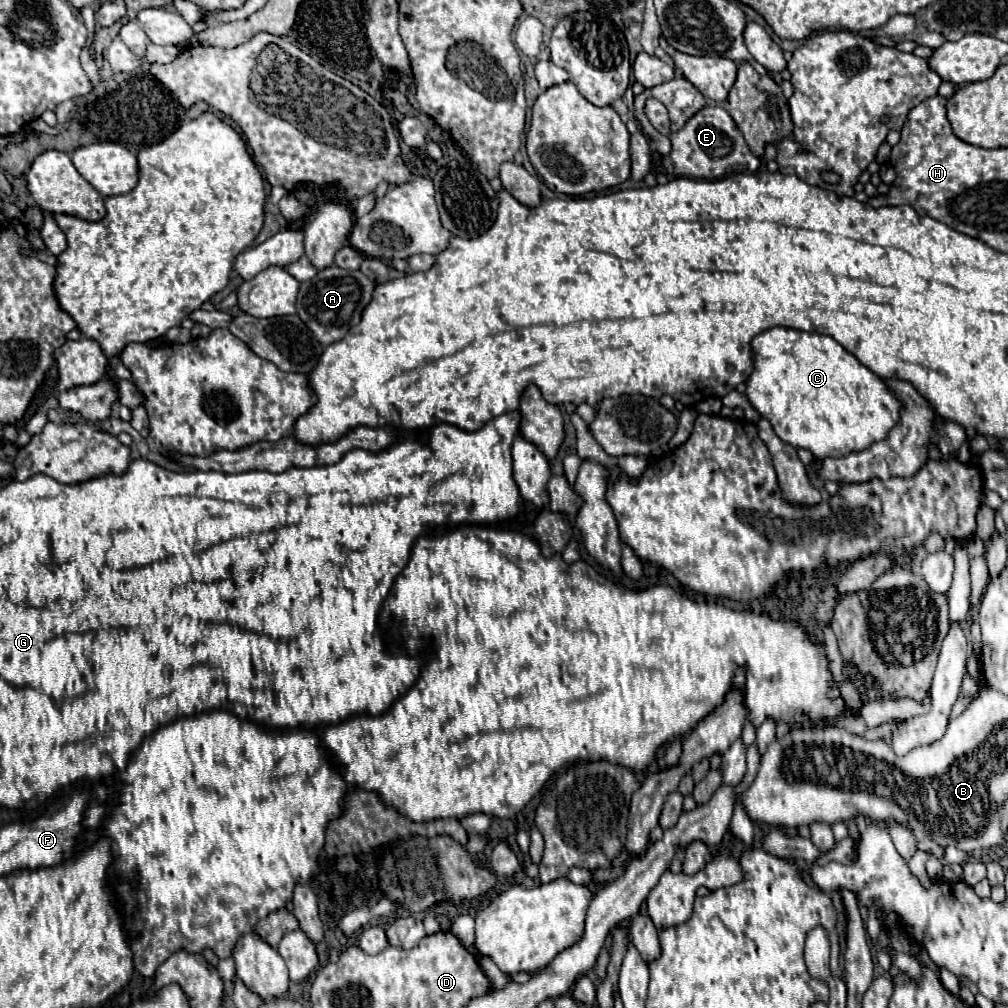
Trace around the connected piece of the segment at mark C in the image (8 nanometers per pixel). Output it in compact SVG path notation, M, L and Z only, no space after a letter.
M775 326L761 332L751 342L753 348L753 372L747 378L745 396L749 404L771 422L775 434L793 448L809 450L817 460L843 458L851 452L865 450L873 442L879 442L895 426L899 402L887 390L877 374L865 368L853 354L849 354L831 336L801 332L793 328Z

